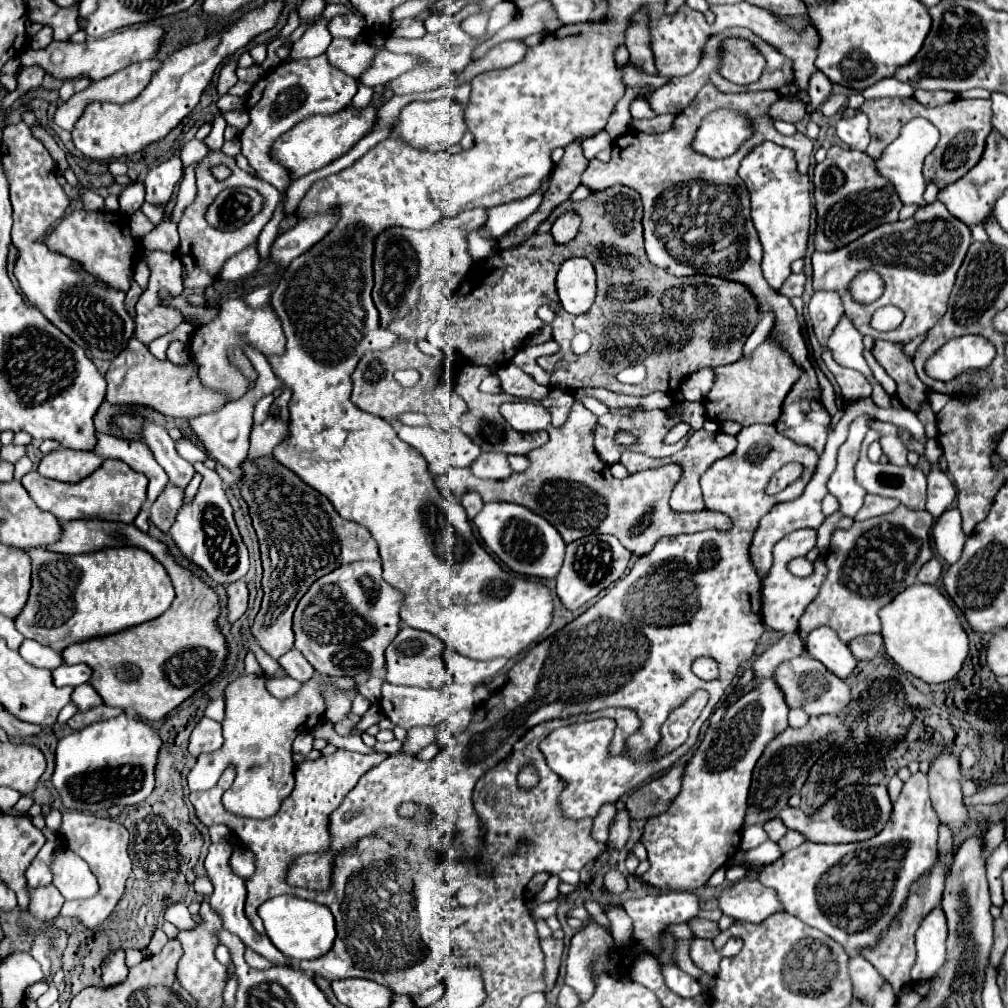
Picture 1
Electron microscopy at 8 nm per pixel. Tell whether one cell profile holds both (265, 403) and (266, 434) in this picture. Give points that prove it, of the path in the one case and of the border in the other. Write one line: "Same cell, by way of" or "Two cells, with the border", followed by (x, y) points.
Two cells, with the border (252, 427), (261, 426), (262, 424), (264, 424), (264, 422), (266, 422), (266, 418), (268, 418), (269, 416), (270, 406), (272, 406), (275, 399)

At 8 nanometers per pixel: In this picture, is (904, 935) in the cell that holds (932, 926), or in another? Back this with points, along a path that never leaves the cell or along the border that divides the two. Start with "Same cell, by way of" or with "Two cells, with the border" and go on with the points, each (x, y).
Two cells, with the border (914, 984), (911, 971), (917, 958), (915, 947), (916, 932), (924, 918), (934, 908), (941, 906)

